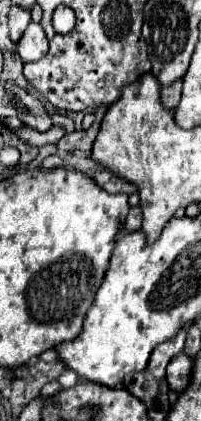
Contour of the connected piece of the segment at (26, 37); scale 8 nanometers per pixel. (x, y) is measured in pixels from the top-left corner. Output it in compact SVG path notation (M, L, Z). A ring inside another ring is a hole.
M32 22L18 42L18 54L24 62L40 60L48 52L48 38L40 24Z

